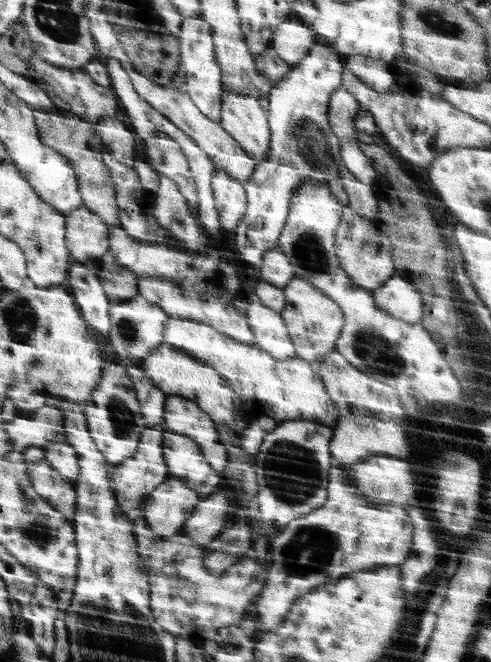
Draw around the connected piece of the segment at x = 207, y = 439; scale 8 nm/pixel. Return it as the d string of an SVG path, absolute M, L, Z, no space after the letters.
M167 395L164 408L164 426L172 432L195 439L200 446L204 446L204 458L208 458L208 462L212 462L212 466L222 472L228 462L227 450L221 443L216 422L195 402L178 395Z

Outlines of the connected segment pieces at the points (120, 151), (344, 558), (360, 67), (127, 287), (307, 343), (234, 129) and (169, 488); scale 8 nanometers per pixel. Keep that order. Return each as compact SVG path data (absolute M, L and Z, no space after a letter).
M104 118L96 126L96 131L100 130L100 138L103 139L103 146L108 148L111 154L116 154L116 158L120 158L122 164L126 164L128 168L132 168L134 160L132 160L132 154L134 154L134 134L126 130L126 126L116 120L116 118Z
M331 468L328 502L320 506L320 510L295 518L276 535L276 540L272 537L272 542L276 542L276 546L272 546L274 564L267 570L266 590L260 594L260 602L256 602L260 632L280 626L280 622L287 620L284 614L291 613L300 597L322 585L335 583L340 580L340 574L354 574L354 570L370 570L382 564L402 564L408 558L412 544L412 522L408 514L401 506L382 506L364 500L348 478L344 469Z
M348 56L348 73L354 74L361 79L368 87L374 88L381 93L390 93L394 84L398 84L398 78L394 78L388 70L384 61L372 59L366 56Z
M110 251L100 258L100 282L108 286L108 298L112 303L130 300L139 294L138 277L136 273L122 266Z
M300 277L292 278L283 286L283 291L286 304L280 313L285 319L290 337L294 340L296 356L312 363L314 360L321 361L327 354L335 352L346 322L342 307L323 291L312 286L307 279Z
M226 94L222 97L222 129L234 138L257 164L264 162L269 155L271 131L264 110L258 100Z
M168 476L167 480L152 490L146 498L142 516L156 534L172 536L180 530L184 520L192 514L194 506L200 502L198 494L186 488L182 479Z

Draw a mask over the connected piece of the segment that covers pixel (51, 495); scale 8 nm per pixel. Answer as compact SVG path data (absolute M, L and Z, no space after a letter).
M47 464L45 466L46 468L31 467L35 489L58 510L63 511L69 519L74 520L79 509L79 493L76 485L59 470Z

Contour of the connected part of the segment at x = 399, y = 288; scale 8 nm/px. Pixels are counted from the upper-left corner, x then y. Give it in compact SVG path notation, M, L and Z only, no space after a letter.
M400 275L392 276L371 293L375 295L377 306L394 318L412 324L422 320L422 298L419 289Z

